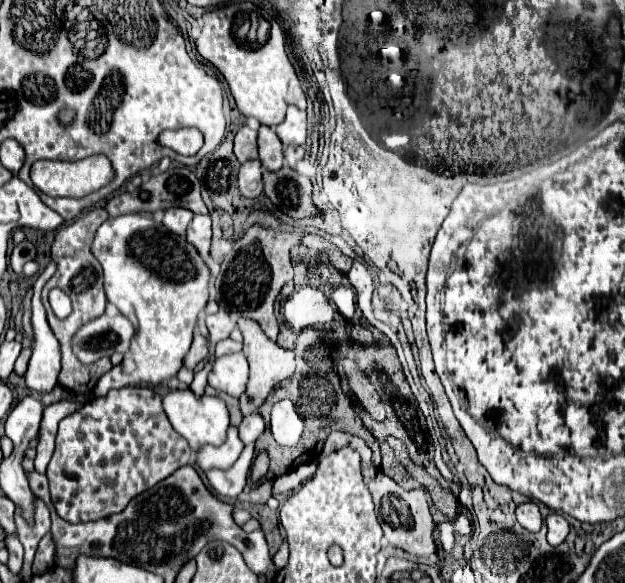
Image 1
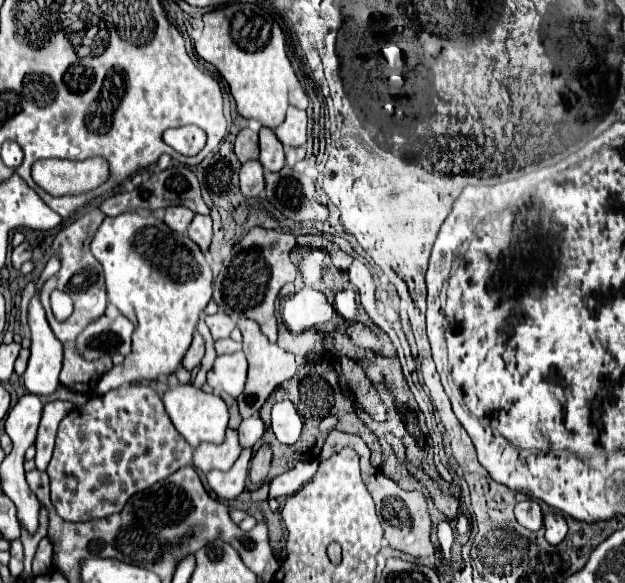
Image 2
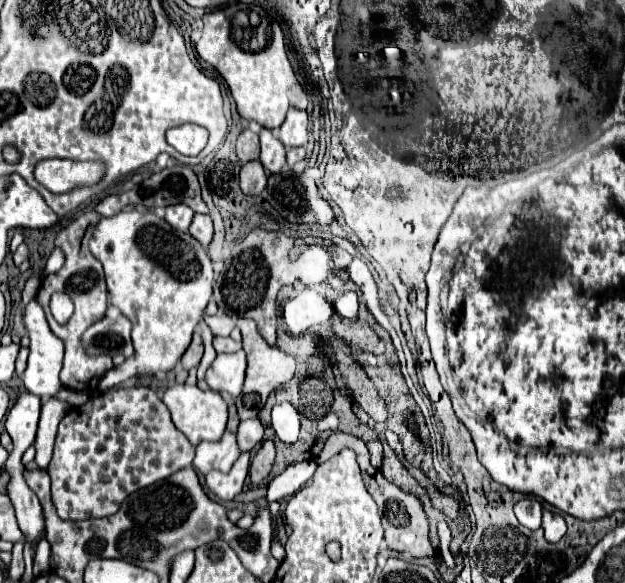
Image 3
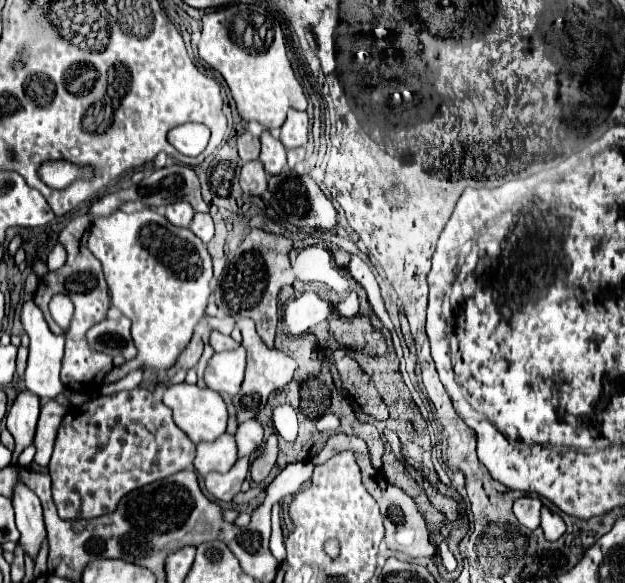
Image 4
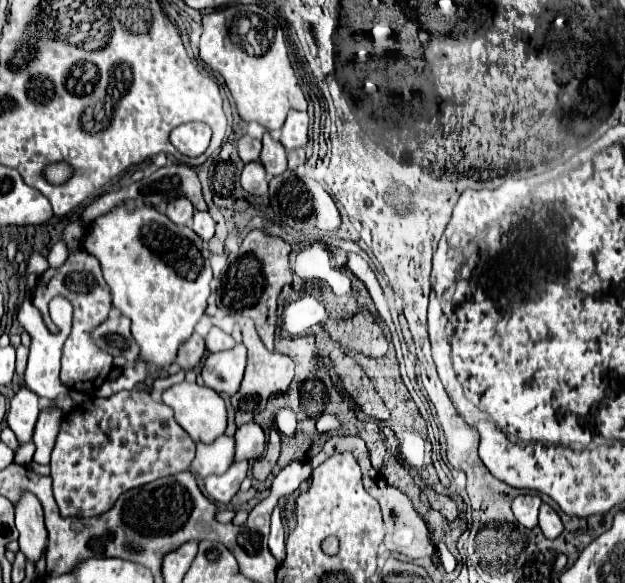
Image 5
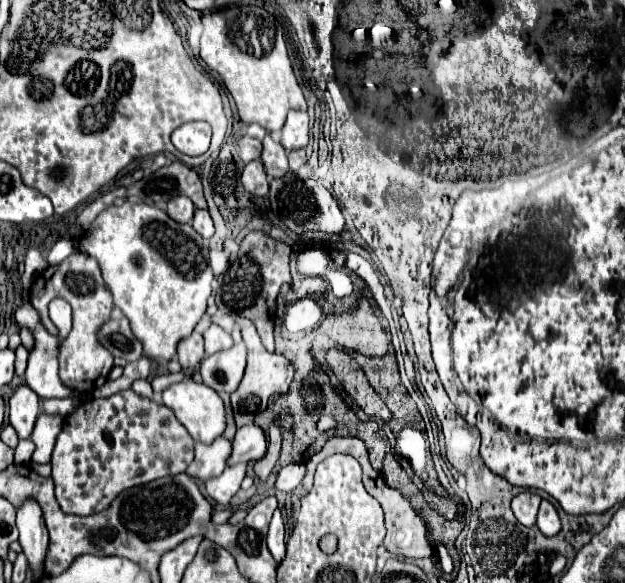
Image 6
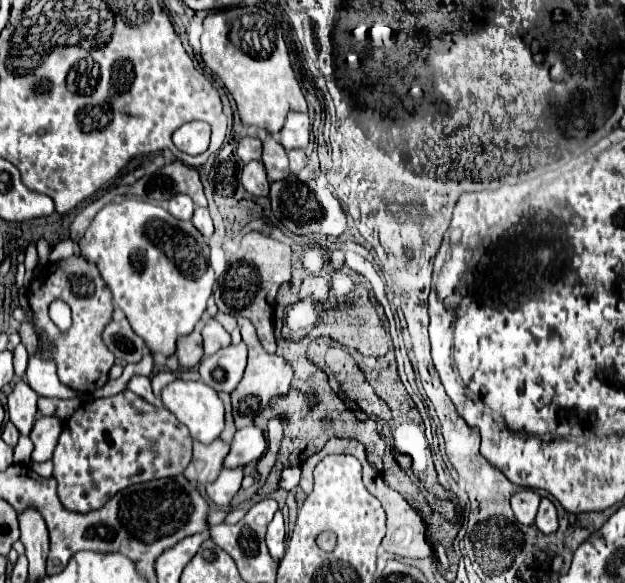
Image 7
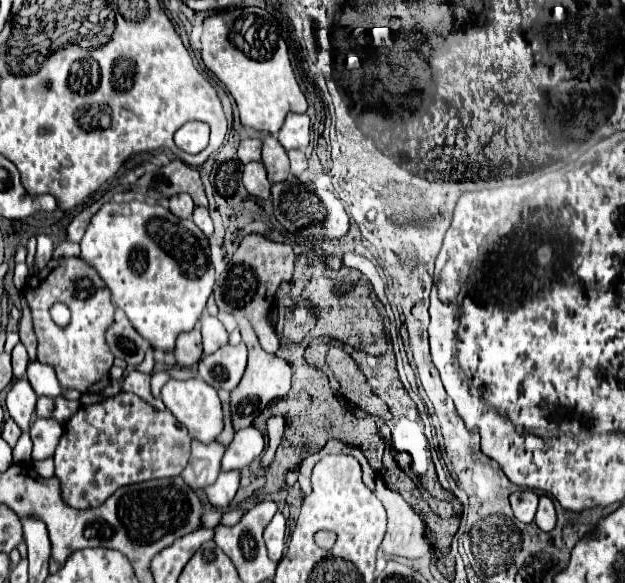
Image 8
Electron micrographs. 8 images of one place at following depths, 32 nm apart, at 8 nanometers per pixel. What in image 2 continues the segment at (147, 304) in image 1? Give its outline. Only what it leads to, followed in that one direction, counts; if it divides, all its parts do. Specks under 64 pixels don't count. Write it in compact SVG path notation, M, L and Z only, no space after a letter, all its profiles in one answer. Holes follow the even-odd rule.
M124 212L116 218L106 218L96 230L90 248L96 260L104 266L108 300L116 306L108 304L103 316L108 318L126 316L134 324L132 352L124 358L122 366L114 366L110 372L106 372L100 378L96 386L96 394L106 394L108 390L120 388L124 384L158 380L160 376L174 374L184 358L184 352L190 348L192 332L198 324L200 312L206 308L212 296L212 270L204 260L204 254L200 252L200 248L196 248L196 244L192 244L192 240L188 240L186 234L172 232L166 224L156 220L152 214L140 214L140 212Z

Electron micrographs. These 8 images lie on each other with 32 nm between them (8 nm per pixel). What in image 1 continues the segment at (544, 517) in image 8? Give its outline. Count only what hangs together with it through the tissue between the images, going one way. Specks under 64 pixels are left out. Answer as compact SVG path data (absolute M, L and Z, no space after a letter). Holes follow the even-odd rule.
M550 514L546 518L546 526L548 526L548 542L552 546L560 546L566 540L568 532L570 532L566 518L560 516L560 514Z

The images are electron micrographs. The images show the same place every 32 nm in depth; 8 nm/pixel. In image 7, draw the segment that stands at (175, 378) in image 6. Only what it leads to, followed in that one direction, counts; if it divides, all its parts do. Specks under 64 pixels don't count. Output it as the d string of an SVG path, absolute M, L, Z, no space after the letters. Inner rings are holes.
M160 372L160 374L156 374L152 378L152 390L154 390L154 394L160 394L162 388L168 386L170 382L174 382L174 380L180 380L180 376L172 374L172 372Z

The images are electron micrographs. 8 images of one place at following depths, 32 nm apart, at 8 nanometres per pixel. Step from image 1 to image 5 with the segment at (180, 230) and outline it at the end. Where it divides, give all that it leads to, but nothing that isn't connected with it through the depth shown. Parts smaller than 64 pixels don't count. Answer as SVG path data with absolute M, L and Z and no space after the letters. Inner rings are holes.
M180 198L180 200L174 200L168 204L166 208L166 216L178 224L178 226L184 226L184 224L190 224L192 222L192 214L194 214L194 208L188 200Z

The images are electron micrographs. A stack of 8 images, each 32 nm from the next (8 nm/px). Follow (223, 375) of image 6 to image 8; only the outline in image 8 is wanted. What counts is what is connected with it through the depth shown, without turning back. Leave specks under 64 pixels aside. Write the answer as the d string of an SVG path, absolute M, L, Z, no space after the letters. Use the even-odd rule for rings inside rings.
M242 342L238 346L224 346L210 356L202 356L198 364L200 378L216 390L232 392L247 365L248 349Z

